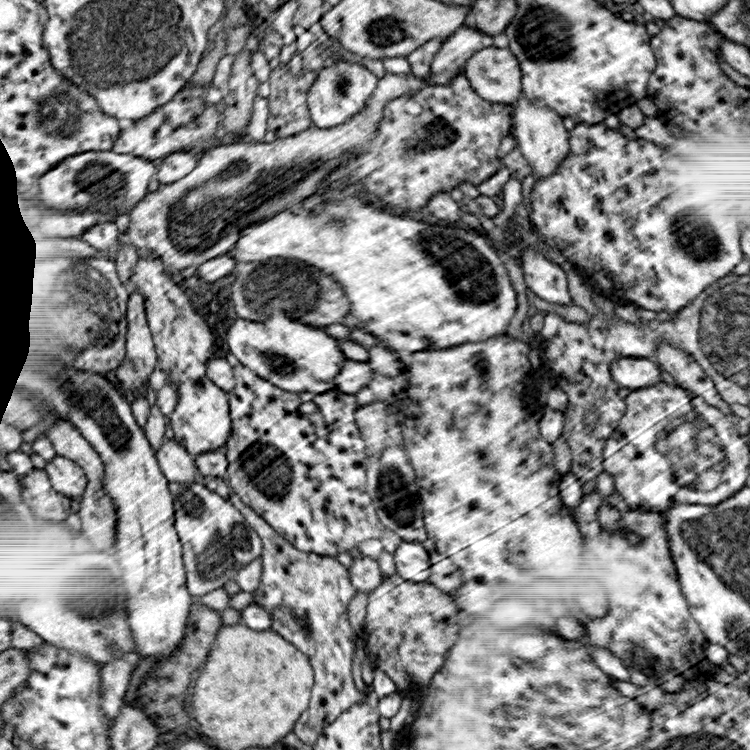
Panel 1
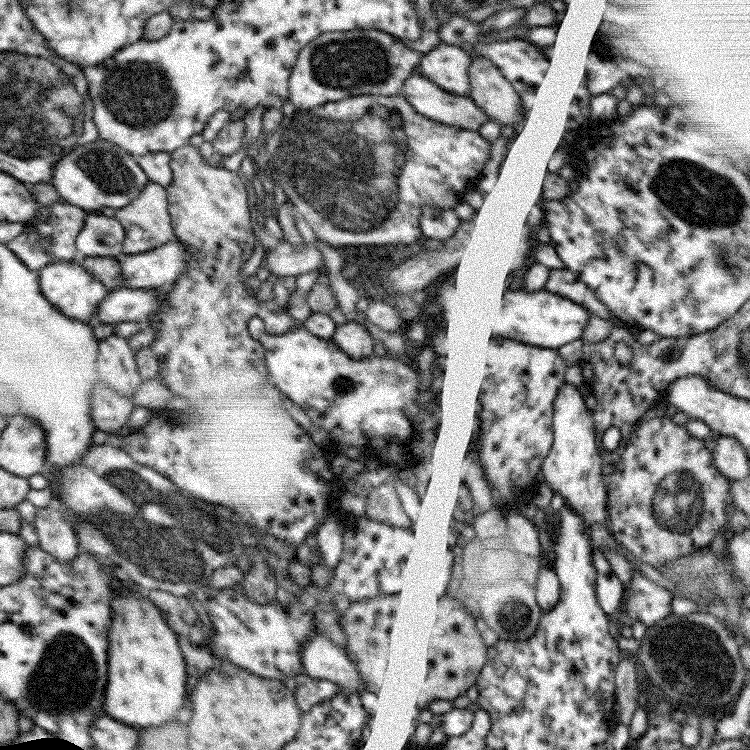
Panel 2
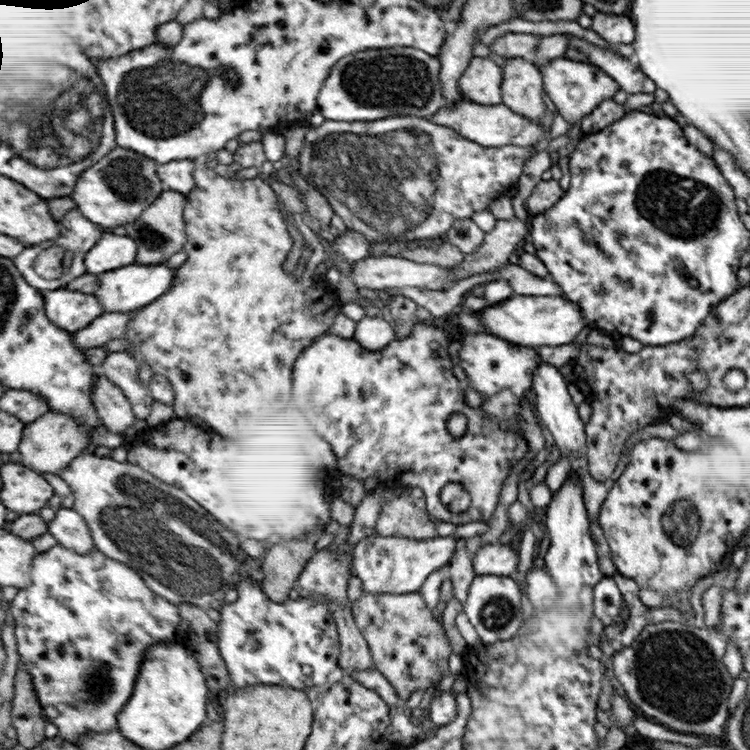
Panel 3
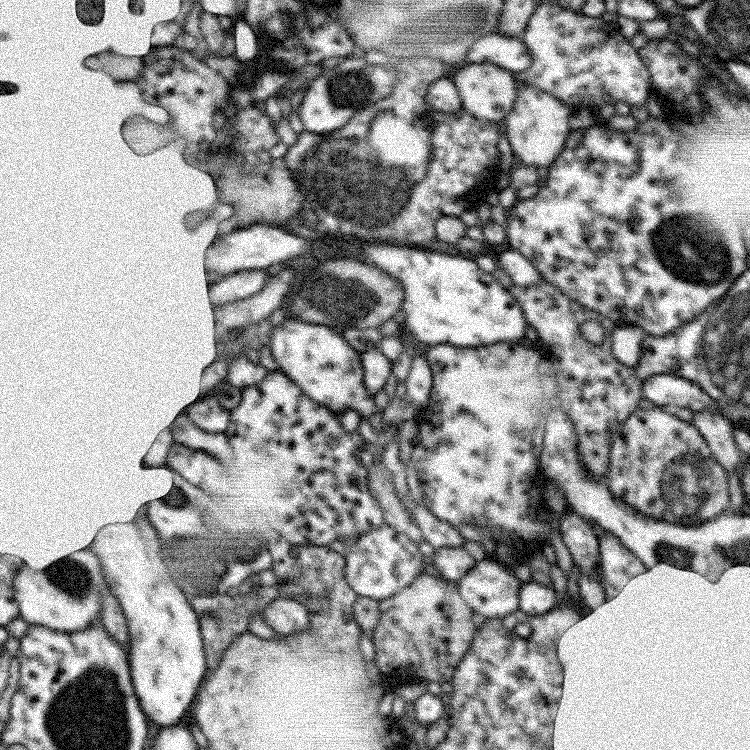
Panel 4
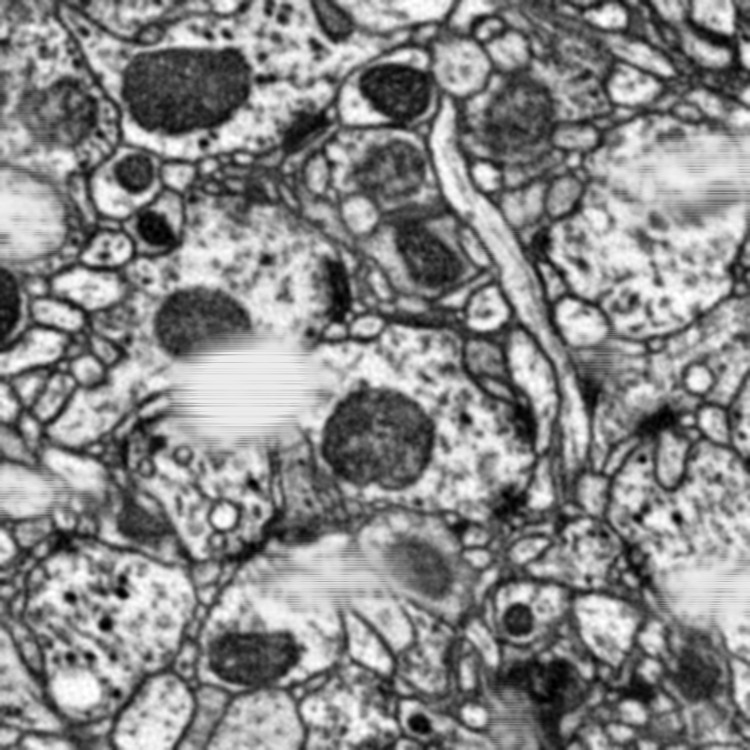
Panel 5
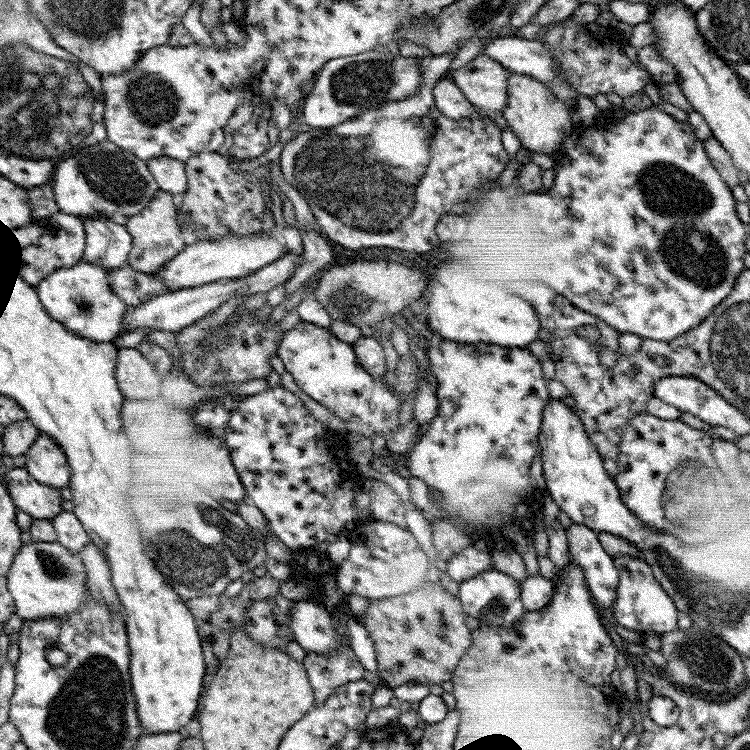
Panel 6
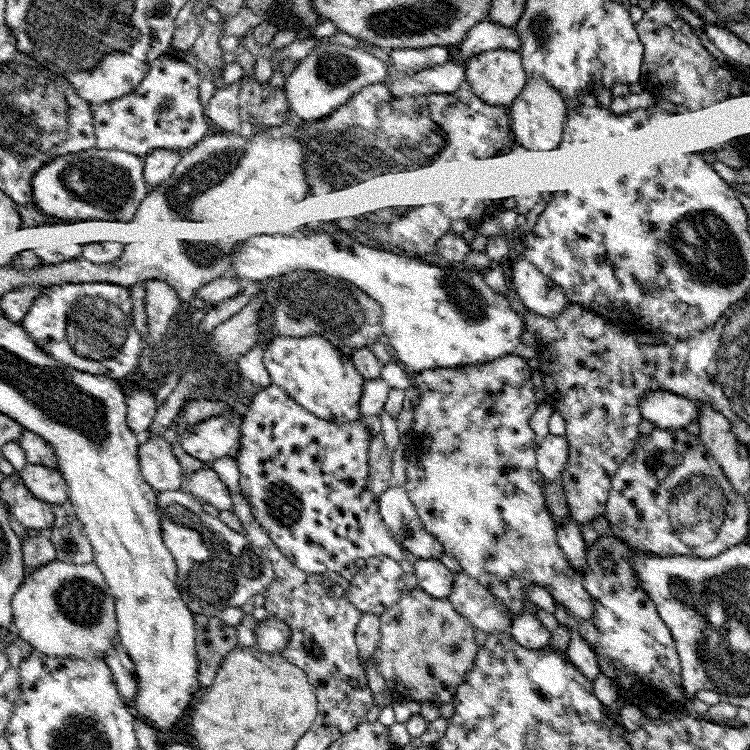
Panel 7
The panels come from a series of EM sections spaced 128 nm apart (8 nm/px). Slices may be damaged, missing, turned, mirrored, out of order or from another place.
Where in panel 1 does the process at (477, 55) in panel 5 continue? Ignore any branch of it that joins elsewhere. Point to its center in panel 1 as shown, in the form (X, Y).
(494, 74)

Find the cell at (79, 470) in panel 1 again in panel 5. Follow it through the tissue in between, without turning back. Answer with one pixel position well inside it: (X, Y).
(228, 314)

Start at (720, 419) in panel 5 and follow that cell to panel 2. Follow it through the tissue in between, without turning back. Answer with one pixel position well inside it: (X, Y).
(729, 457)

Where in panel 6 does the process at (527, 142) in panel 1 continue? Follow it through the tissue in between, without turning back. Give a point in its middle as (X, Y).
(533, 114)

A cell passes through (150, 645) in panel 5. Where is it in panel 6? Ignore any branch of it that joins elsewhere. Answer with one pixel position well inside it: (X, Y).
(85, 713)

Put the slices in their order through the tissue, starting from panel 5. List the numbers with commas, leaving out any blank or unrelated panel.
5, 3, 2, 6, 4, 7, 1

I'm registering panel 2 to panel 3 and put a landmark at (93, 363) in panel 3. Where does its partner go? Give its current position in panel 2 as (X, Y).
(82, 347)

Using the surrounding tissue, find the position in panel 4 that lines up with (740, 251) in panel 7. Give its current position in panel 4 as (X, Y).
(727, 247)

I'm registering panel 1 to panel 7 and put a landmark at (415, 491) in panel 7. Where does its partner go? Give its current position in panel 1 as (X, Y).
(411, 476)

